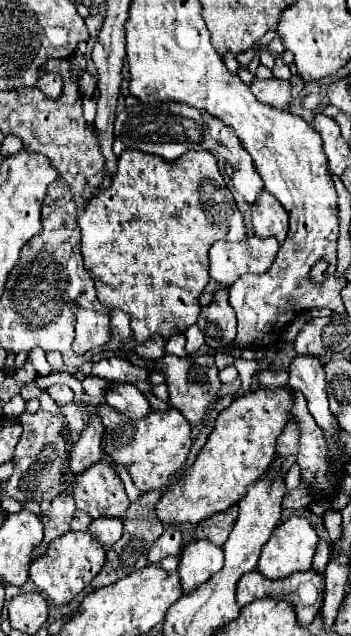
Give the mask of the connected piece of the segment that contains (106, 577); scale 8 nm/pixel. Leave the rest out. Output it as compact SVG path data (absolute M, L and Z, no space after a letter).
M166 487L158 489L158 491L150 491L146 495L142 495L136 503L130 503L130 509L126 511L126 519L124 519L124 535L108 549L108 555L106 555L106 563L102 567L102 571L94 577L92 581L92 587L94 589L100 589L100 587L106 587L106 585L112 585L116 581L120 581L122 577L130 575L132 571L138 571L138 569L144 569L148 565L146 561L146 555L148 555L148 549L152 547L152 543L162 535L164 531L164 525L160 523L160 519L156 517L156 503L158 499L162 497L162 493L166 491Z

